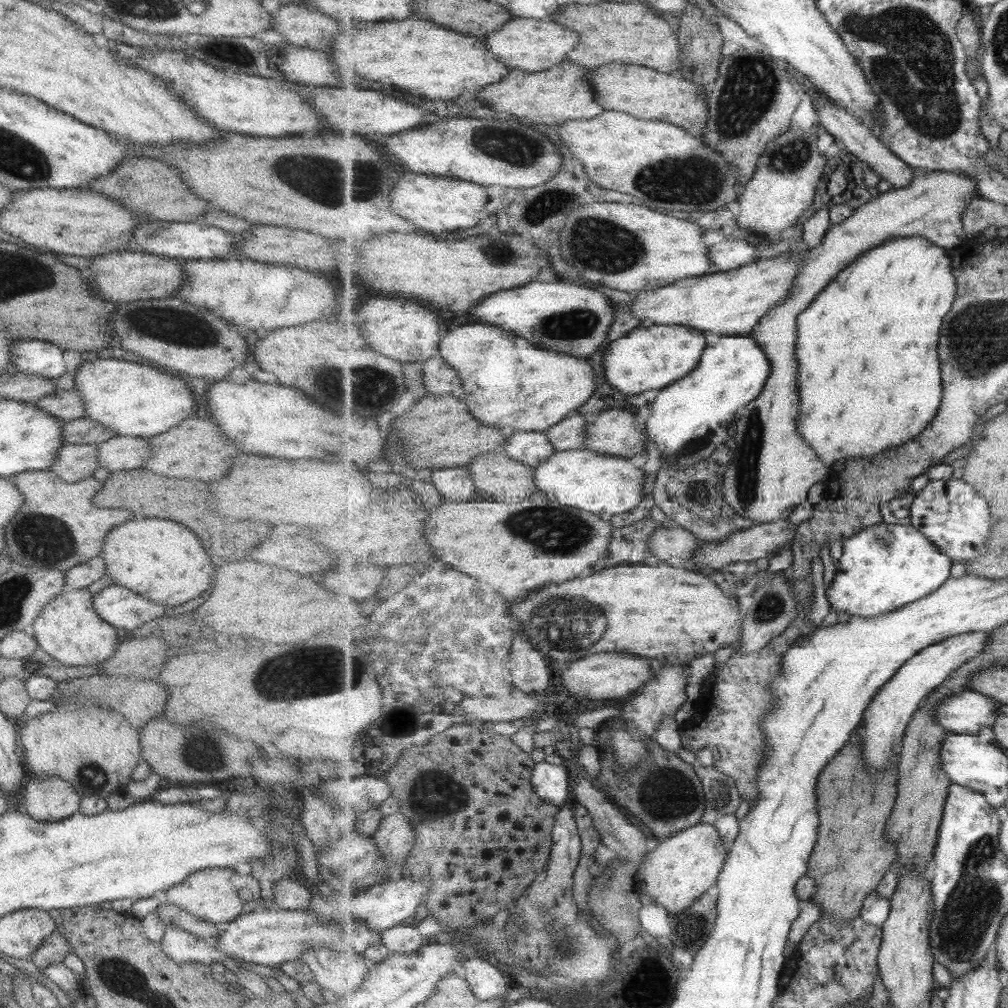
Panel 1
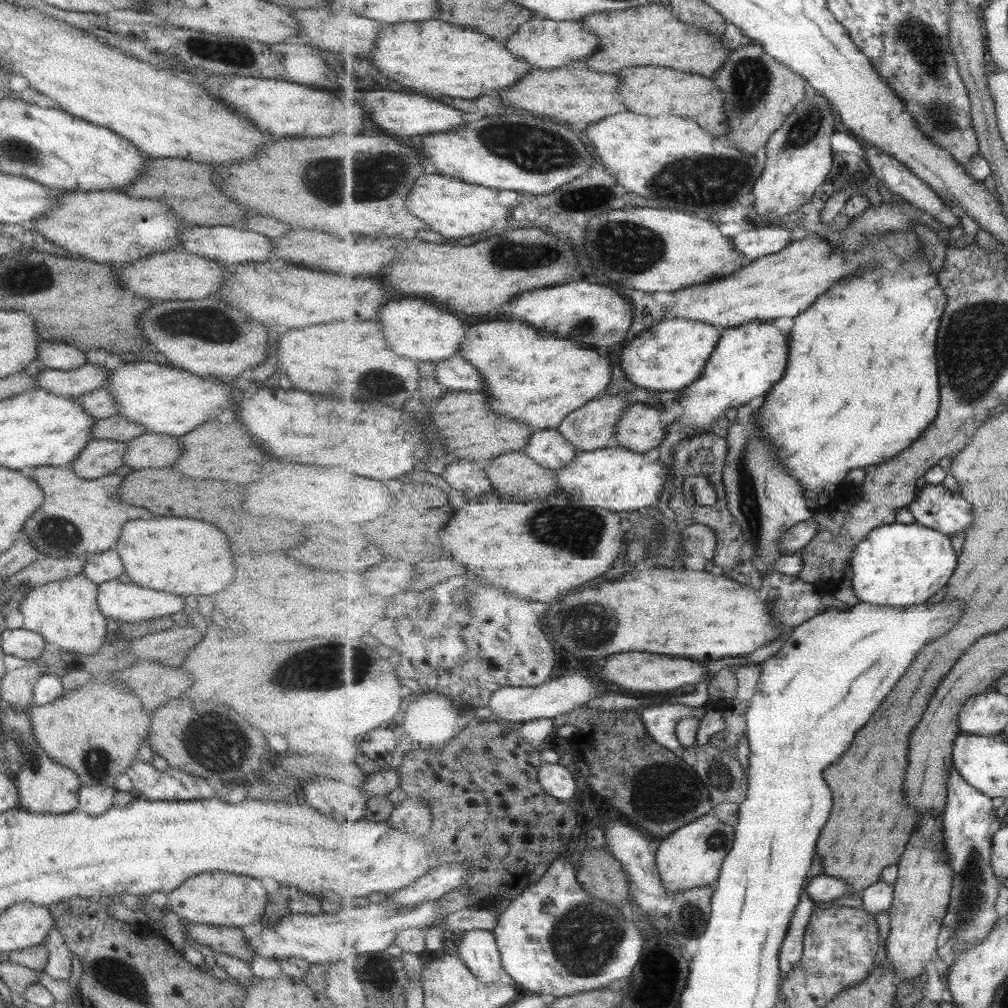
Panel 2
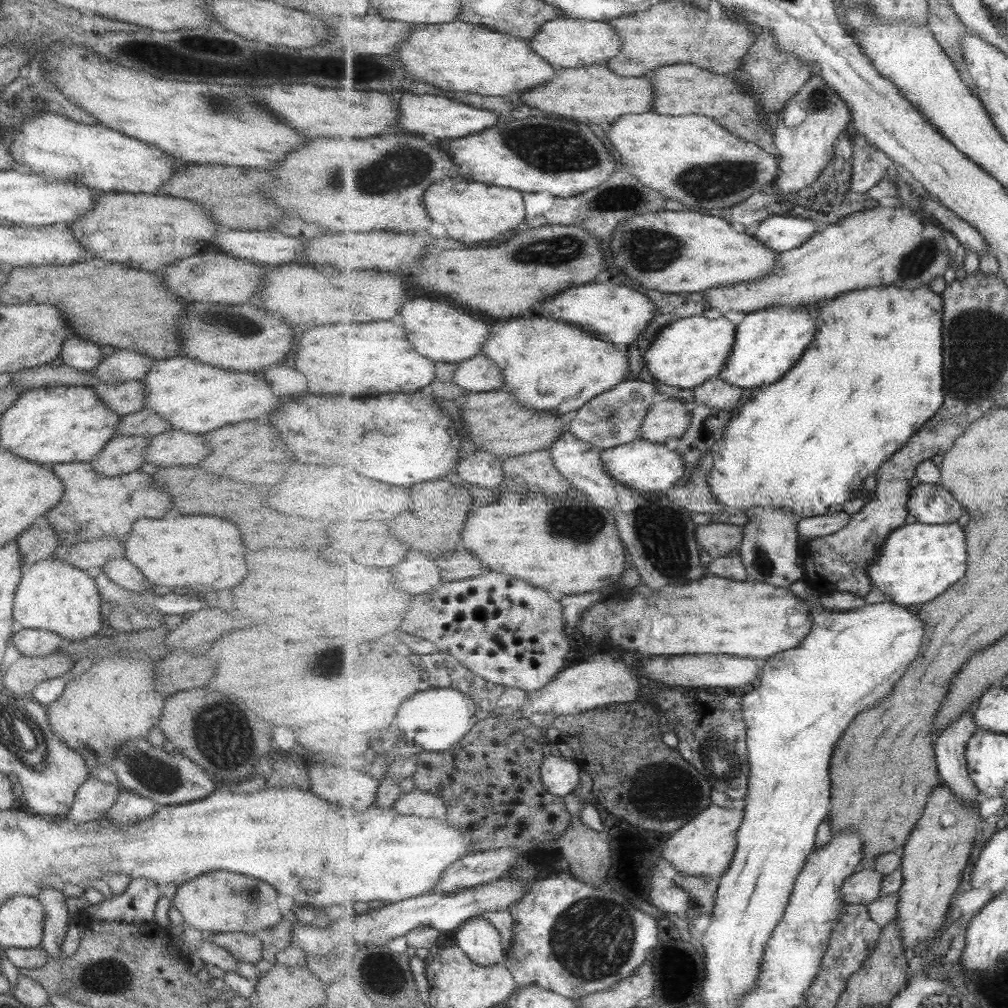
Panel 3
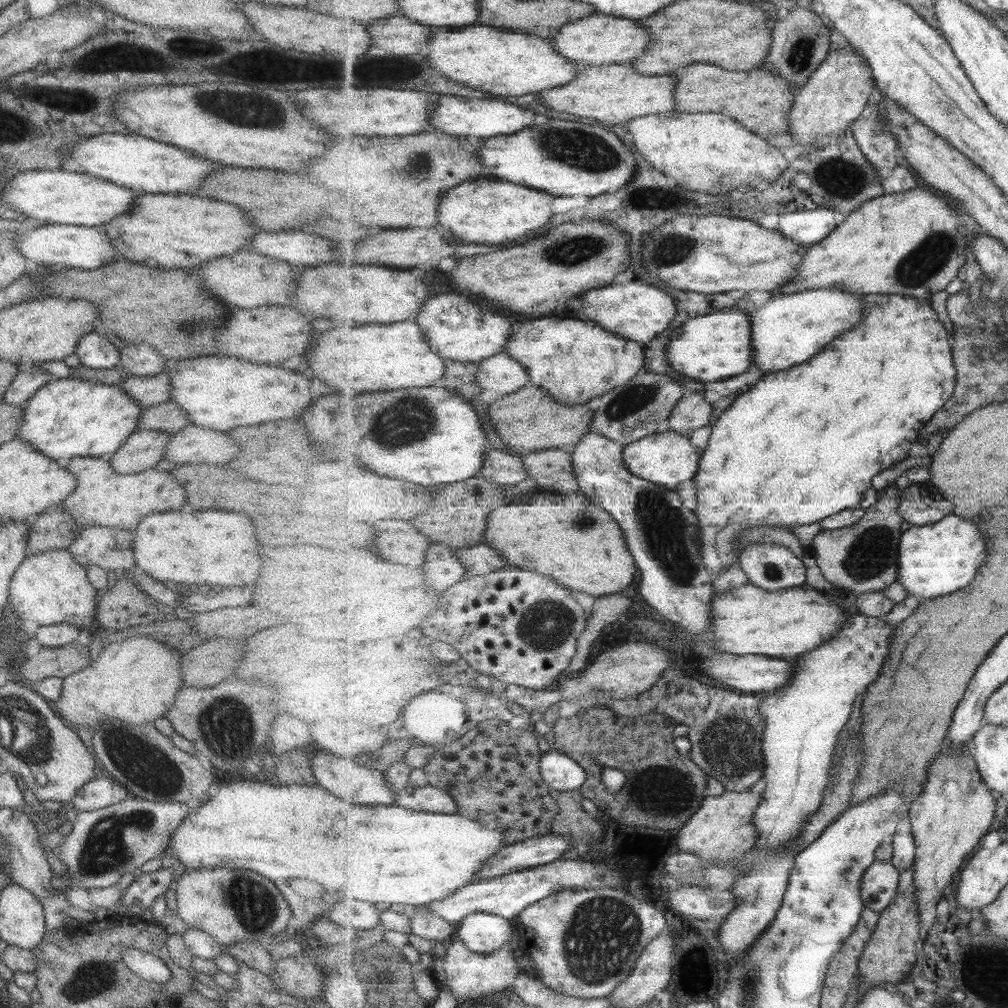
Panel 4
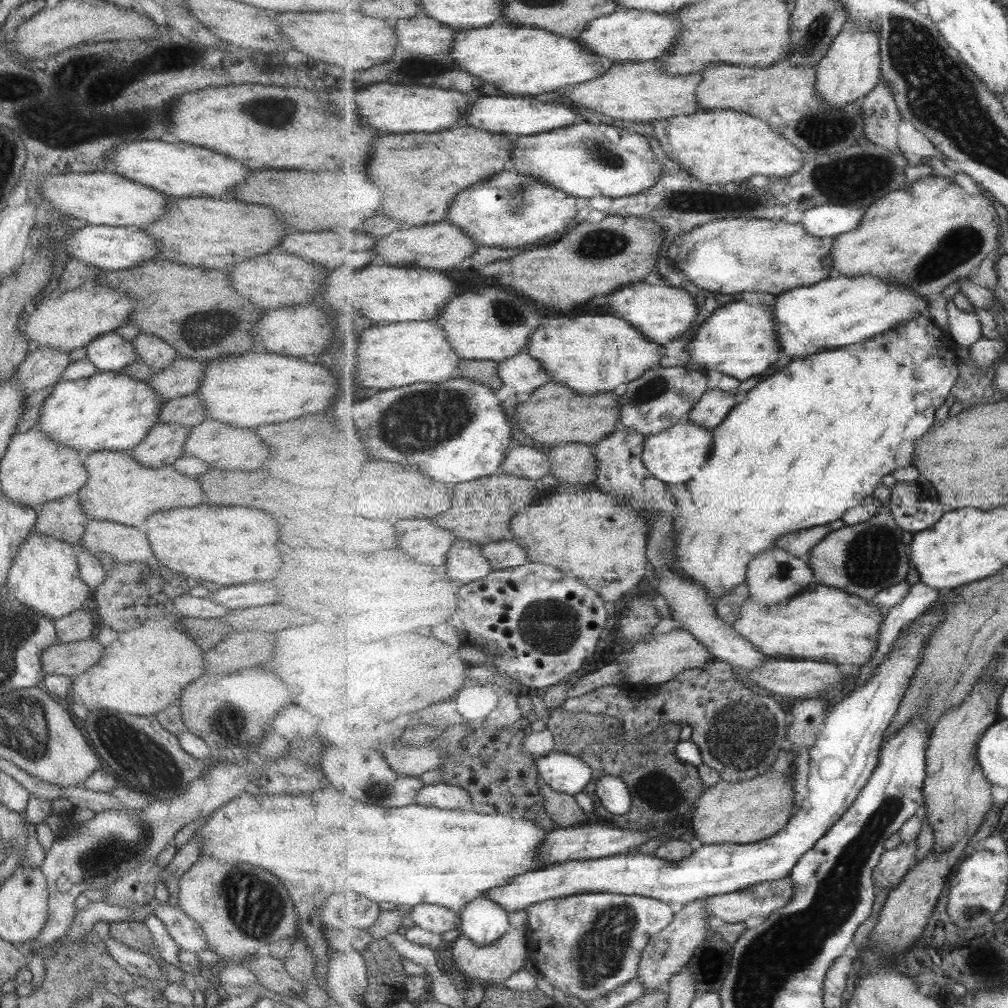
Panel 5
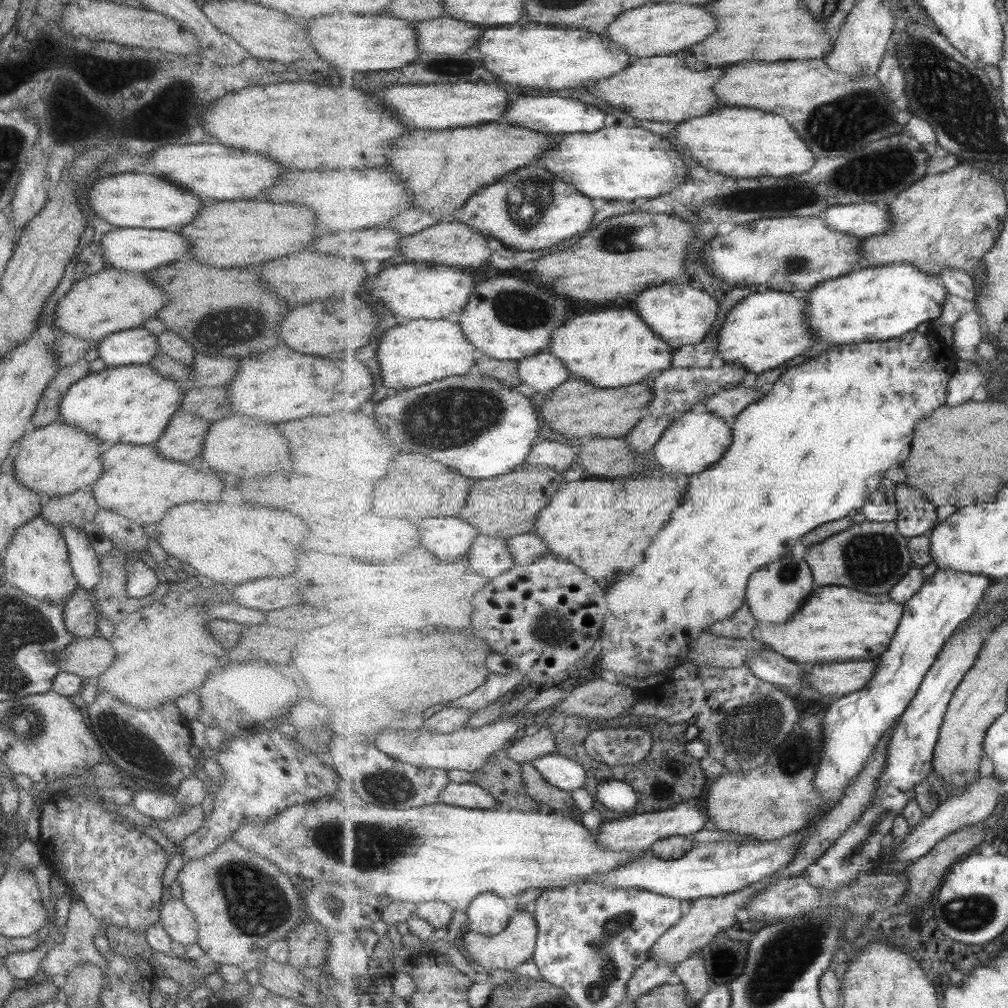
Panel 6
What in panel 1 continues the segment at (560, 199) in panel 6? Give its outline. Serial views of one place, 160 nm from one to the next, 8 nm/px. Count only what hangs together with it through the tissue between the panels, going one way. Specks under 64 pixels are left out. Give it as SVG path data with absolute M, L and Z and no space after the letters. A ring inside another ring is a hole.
M405 174L393 188L391 210L395 210L395 214L403 216L405 220L417 222L417 226L429 230L429 233L438 235L450 233L453 230L467 230L477 226L490 215L484 209L490 197L485 196L482 187L467 179Z

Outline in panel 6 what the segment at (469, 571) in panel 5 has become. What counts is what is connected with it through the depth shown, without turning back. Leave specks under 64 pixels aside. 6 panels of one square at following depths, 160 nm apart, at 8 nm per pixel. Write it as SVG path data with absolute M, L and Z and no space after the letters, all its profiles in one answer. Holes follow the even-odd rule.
M477 535L474 541L465 557L477 574L494 579L516 565L508 539Z

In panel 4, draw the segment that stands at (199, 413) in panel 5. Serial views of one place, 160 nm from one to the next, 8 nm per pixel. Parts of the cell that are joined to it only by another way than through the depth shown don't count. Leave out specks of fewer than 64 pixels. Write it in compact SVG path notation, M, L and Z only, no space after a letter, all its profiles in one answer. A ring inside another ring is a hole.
M170 401L143 409L138 416L138 430L161 430L169 434L176 433L188 424L186 414Z

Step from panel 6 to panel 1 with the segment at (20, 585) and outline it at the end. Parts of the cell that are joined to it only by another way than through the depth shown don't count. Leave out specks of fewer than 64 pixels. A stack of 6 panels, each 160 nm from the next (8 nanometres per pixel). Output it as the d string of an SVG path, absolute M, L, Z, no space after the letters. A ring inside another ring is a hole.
M66 588L61 594L54 596L32 622L38 650L46 652L51 658L65 666L93 666L107 660L115 652L117 646L117 634L115 633L117 629L99 618L91 604L92 596L86 588Z

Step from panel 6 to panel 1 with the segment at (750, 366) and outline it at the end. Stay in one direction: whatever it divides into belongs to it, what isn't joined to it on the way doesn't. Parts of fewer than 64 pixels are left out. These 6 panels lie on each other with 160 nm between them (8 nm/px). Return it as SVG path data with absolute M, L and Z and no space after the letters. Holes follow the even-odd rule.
M656 325L635 328L630 335L613 342L605 350L605 374L611 383L623 394L641 394L645 390L661 390L685 378L698 367L707 340L703 332L687 326Z

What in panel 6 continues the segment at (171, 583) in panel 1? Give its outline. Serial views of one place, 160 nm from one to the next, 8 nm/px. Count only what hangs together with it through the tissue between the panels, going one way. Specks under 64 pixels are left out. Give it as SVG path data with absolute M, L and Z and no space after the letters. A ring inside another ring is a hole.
M193 501L170 506L167 512L165 512L157 522L142 525L142 527L149 539L151 538L152 541L157 542L167 555L177 558L182 564L193 567L194 570L197 570L199 576L209 578L209 580L204 580L204 582L212 581L220 584L243 584L243 582L249 582L249 580L255 580L255 578L265 578L267 574L271 574L271 576L275 576L275 578L281 578L283 574L289 574L289 572L291 572L291 566L293 566L291 552L293 552L293 548L299 544L299 540L307 534L305 524L303 524L297 516L291 516L291 514L287 514L287 512L273 510L273 508L261 508L261 506L251 506L251 504L231 506L231 504L223 504L223 502L217 502L217 504L201 504L201 502Z

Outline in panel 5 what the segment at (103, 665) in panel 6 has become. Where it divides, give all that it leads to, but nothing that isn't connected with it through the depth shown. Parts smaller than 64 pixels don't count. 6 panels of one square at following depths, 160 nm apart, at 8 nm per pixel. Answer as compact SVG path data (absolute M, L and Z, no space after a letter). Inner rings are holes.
M95 639L67 643L55 642L41 651L40 663L45 675L74 677L97 662L104 647Z

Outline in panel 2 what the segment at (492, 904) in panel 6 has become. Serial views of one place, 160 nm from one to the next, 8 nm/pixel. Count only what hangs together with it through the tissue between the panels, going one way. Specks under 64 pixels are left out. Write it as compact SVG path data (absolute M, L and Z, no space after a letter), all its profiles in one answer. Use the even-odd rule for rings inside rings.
M473 929L465 932L458 952L481 982L492 984L504 978L501 953L493 930Z

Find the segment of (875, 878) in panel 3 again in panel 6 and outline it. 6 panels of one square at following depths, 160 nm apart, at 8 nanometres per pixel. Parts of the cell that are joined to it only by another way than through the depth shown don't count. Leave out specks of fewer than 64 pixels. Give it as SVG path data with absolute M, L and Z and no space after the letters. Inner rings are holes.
M995 774L979 779L973 787L969 787L968 791L962 795L953 795L948 799L940 802L939 806L930 817L926 817L917 827L906 836L900 847L894 850L894 860L907 862L912 865L920 857L929 854L939 842L945 840L948 836L955 834L959 829L966 826L974 826L975 824L983 824L995 810L997 806L998 787L1003 786L1003 781Z

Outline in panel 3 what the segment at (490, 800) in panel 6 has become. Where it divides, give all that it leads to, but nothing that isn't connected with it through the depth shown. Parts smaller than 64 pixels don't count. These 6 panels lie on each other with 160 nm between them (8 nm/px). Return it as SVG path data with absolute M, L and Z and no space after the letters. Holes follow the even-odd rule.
M417 789L402 794L394 805L394 810L403 816L441 820L447 818L447 802L441 796Z

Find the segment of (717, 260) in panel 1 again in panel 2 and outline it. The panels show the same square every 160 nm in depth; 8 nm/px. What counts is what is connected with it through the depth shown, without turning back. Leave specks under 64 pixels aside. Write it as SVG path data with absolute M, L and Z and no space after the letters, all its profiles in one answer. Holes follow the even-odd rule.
M775 223L775 228L761 228L751 232L741 232L735 240L734 247L743 255L744 264L753 263L759 258L775 254L794 242L791 240L790 228Z

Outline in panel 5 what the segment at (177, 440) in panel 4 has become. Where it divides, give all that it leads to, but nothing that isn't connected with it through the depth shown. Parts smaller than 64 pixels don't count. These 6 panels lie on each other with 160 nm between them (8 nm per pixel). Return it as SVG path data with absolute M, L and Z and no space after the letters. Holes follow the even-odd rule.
M207 418L189 428L188 435L182 444L182 454L199 458L211 468L243 468L243 470L257 468L261 466L261 462L265 462L265 458L269 458L266 444L259 440L252 429L237 428L237 426Z

